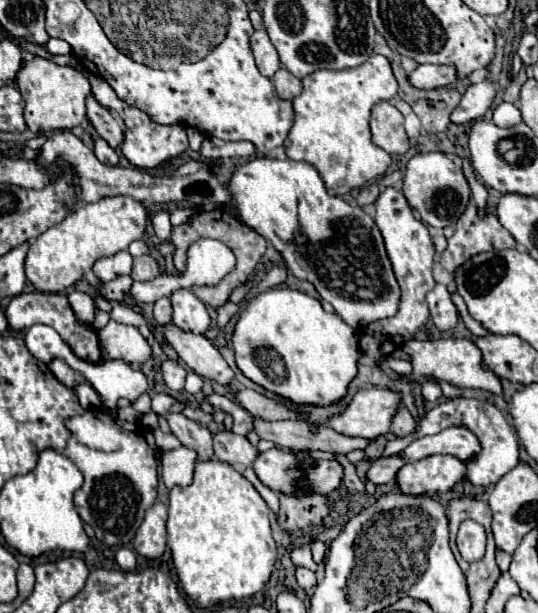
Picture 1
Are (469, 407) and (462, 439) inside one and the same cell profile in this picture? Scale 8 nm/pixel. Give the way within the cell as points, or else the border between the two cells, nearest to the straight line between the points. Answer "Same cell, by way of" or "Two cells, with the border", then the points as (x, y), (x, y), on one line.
Two cells, with the border (399, 455), (399, 452), (402, 452), (417, 438), (439, 434), (446, 427), (462, 426), (473, 432), (479, 439), (482, 446), (480, 456)

